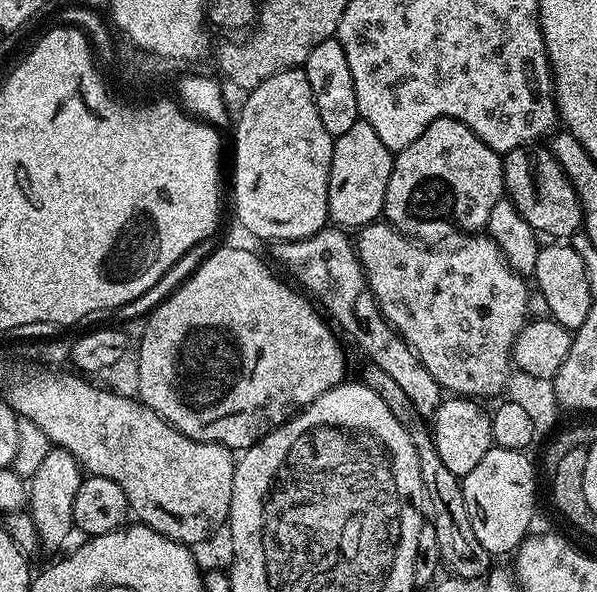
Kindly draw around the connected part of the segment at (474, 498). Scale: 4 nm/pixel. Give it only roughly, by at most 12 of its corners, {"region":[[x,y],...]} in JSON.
{"region":[[493,445],[462,477],[474,537],[489,556],[529,538],[536,471]]}

